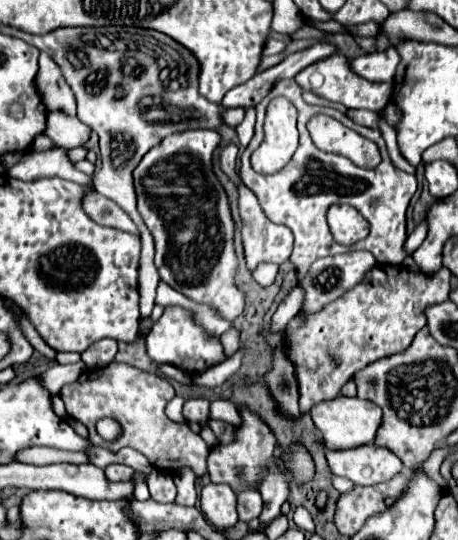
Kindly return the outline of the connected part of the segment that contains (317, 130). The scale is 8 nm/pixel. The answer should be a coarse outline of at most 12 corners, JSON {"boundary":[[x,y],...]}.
{"boundary":[[311,117],[307,131],[319,149],[359,167],[375,167],[373,141],[333,117]]}

